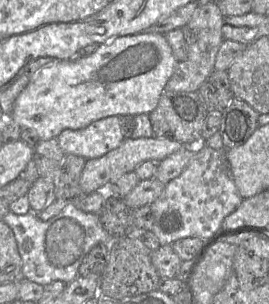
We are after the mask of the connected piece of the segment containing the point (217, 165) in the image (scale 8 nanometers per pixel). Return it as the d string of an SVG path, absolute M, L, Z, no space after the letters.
M201 142L181 174L165 185L161 195L150 205L154 224L152 231L160 246L171 245L187 237L199 237L203 243L231 228L222 227L223 220L243 201L234 183L225 149L214 149Z

